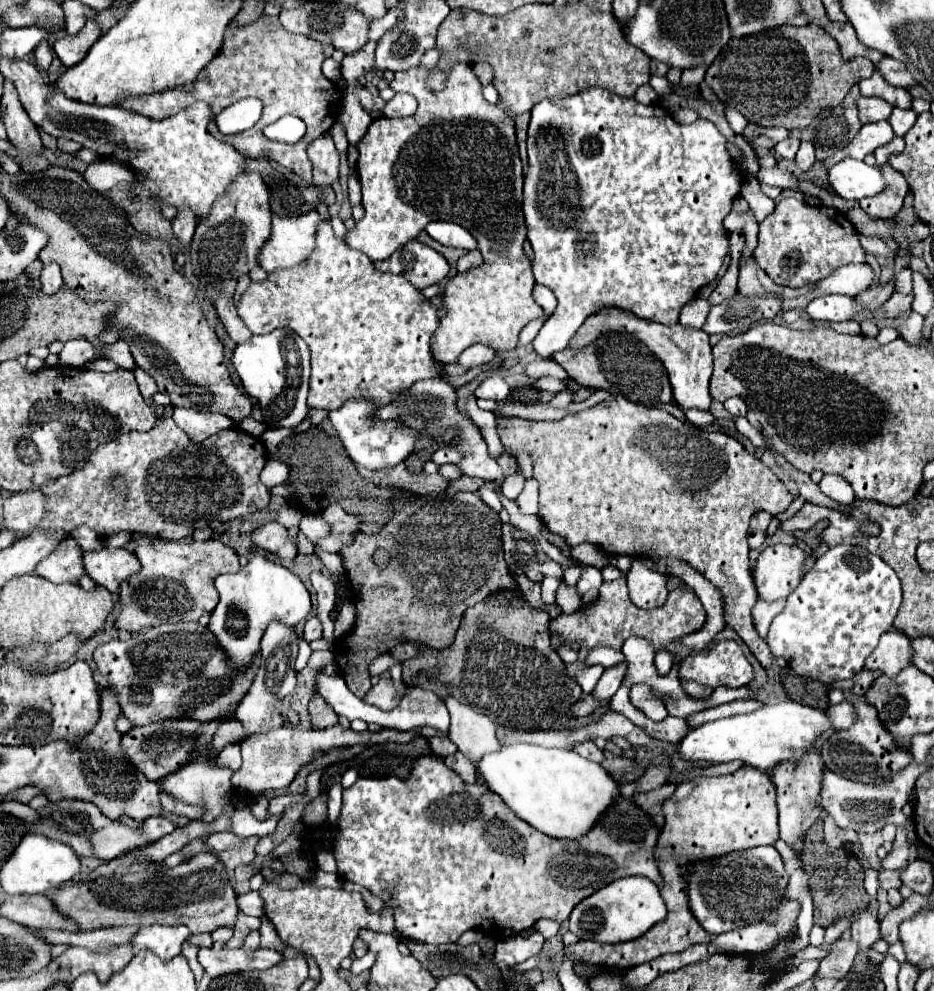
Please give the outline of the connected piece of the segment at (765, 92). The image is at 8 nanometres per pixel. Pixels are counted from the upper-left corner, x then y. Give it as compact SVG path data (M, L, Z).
M809 24L803 28L783 26L747 38L731 38L707 68L705 82L725 104L729 104L729 96L745 96L741 112L749 122L801 130L823 110L841 104L849 88L861 78L871 76L873 70L875 64L869 58L845 60L835 38L827 36L821 26Z

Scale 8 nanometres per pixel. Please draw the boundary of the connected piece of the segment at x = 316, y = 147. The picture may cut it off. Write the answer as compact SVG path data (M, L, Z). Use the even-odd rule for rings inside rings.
M323 134L309 144L307 156L313 164L313 184L327 186L339 178L339 152L329 134Z

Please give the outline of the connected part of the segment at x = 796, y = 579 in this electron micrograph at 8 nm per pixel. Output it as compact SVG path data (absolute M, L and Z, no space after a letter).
M787 544L767 546L759 554L753 570L759 598L767 602L787 598L801 582L807 558L809 554L797 546Z

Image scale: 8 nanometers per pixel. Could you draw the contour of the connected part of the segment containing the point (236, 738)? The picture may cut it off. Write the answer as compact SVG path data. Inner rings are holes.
M227 718L223 722L219 722L217 726L217 732L209 744L209 750L207 754L209 756L215 756L219 754L227 744L239 744L241 740L245 740L249 734L245 732L243 724L237 720L237 718Z

